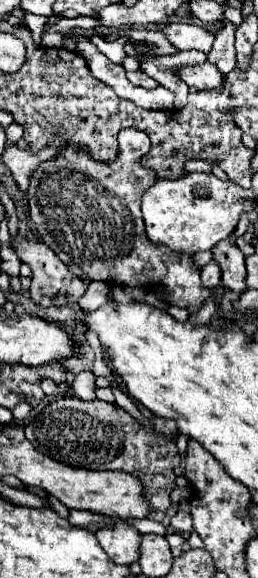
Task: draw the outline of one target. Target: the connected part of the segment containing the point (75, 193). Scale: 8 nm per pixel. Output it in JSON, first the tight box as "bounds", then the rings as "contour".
{"bounds":[28,129,214,313],"contour":[[[122,129],[120,135],[120,155],[112,163],[92,161],[86,153],[76,153],[74,147],[66,147],[66,151],[50,161],[38,165],[38,169],[30,177],[28,187],[28,207],[30,219],[36,231],[42,235],[44,243],[68,265],[78,265],[90,279],[106,281],[112,285],[162,285],[166,297],[172,305],[188,307],[190,313],[198,311],[200,305],[214,295],[212,289],[204,289],[200,285],[200,269],[192,263],[190,255],[178,255],[168,247],[154,247],[144,231],[142,213],[140,213],[140,197],[142,191],[154,185],[154,171],[146,171],[140,165],[144,153],[150,151],[150,139],[144,131],[138,129]]]}

